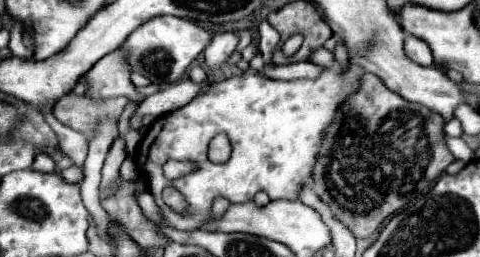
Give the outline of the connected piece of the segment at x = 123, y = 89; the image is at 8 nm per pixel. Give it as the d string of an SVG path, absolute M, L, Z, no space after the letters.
M120 48L98 60L98 64L88 72L88 94L94 98L126 96L141 103L145 97L136 92L136 86L130 80L130 64L126 60L128 56Z

